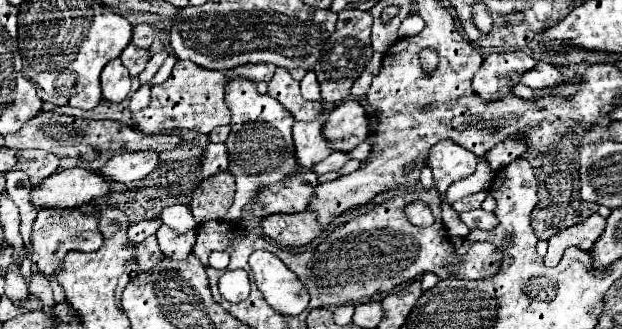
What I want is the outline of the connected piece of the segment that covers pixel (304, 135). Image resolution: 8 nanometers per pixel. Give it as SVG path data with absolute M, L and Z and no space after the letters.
M324 109L316 121L310 121L310 123L298 121L292 127L296 163L302 169L310 169L312 165L326 159L332 153L332 149L328 147L328 141L322 135L322 125L326 121L326 115L328 115L328 111Z

